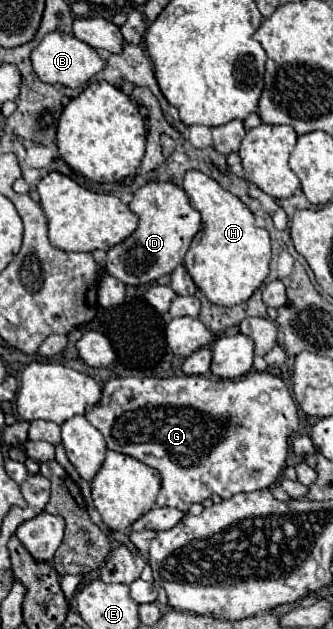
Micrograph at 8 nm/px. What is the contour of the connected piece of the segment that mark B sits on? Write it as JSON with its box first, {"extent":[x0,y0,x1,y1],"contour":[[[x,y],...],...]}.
{"extent":[31,31,107,87],"contour":[[[53,31],[49,33],[31,53],[31,63],[33,63],[33,69],[35,73],[39,75],[39,79],[43,83],[61,83],[65,87],[79,87],[79,85],[85,85],[93,75],[97,75],[99,71],[103,71],[107,67],[107,63],[99,57],[99,53],[89,47],[87,43],[75,39],[75,35],[71,33],[61,33],[61,31]]]}

